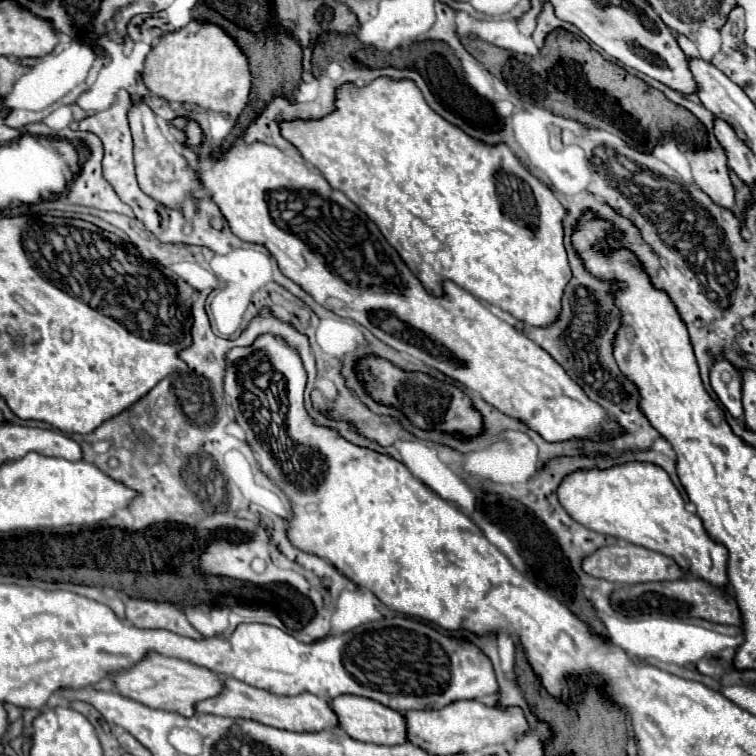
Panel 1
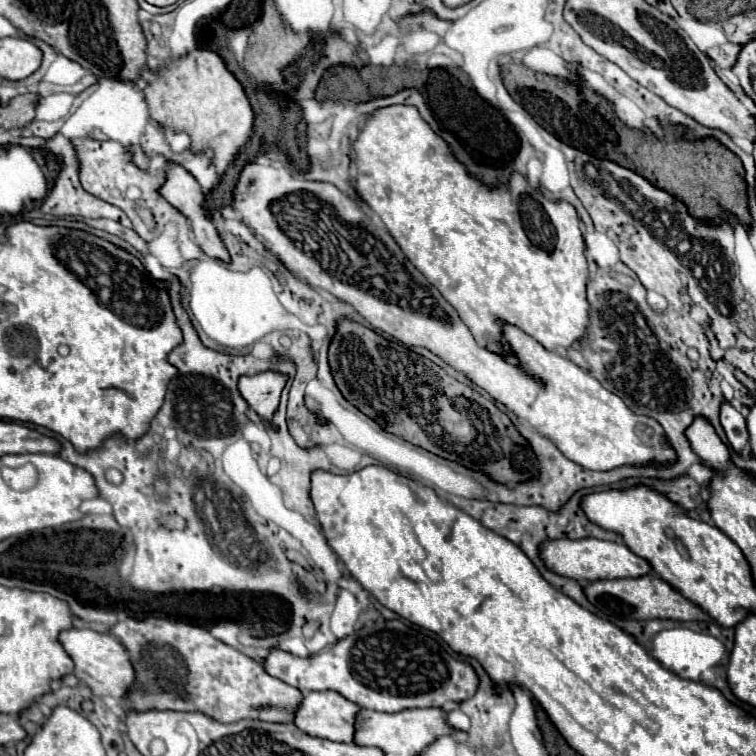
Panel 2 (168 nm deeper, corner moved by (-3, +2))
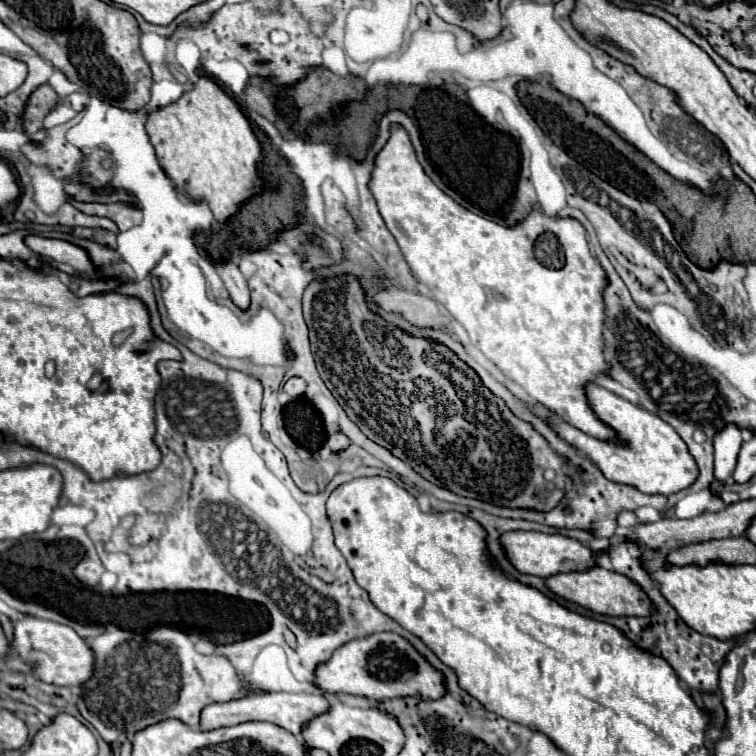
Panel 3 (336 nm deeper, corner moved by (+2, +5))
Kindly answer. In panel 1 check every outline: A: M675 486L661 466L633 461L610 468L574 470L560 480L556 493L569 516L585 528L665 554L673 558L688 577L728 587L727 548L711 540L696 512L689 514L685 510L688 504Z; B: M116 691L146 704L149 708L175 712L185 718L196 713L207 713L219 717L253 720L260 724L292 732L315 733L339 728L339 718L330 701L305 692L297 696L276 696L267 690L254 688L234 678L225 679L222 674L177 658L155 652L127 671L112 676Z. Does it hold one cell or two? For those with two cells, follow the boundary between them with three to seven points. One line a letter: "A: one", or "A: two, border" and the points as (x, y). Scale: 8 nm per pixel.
A: one
B: two, border (226, 679), (225, 687), (221, 693), (203, 699), (195, 708), (197, 712)

